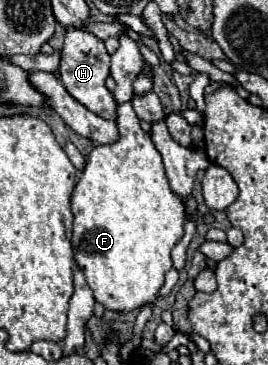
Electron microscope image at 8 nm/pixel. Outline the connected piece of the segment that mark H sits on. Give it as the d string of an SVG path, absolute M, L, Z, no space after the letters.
M67 29L65 43L61 49L61 65L59 65L59 79L63 81L65 89L89 111L101 115L103 119L115 119L117 103L105 87L105 79L109 77L109 53L99 37L83 29Z

